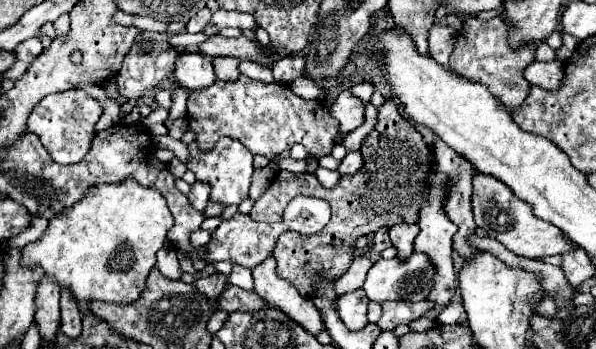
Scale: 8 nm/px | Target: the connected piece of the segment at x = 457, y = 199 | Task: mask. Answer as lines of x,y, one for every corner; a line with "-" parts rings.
434,137
434,153
436,153
436,167
438,167
438,171
442,171
442,173
446,173
450,179
452,179
452,183
450,183
450,193
448,193
448,199
446,199
446,213
448,213
448,217
450,217
450,221
454,223
454,225
458,225
458,233
456,233
456,237
454,237
454,249
460,253
460,257
470,257
472,253
476,253
476,249
474,247
470,247
468,243
466,243
466,237
470,235
470,233
474,233
474,229
476,229
476,223
474,223
474,217
472,217
472,205
470,205
470,197
472,197
472,165
470,165
470,161
468,159
464,159
462,155
458,155
454,149
450,149
442,139
438,139
438,137

